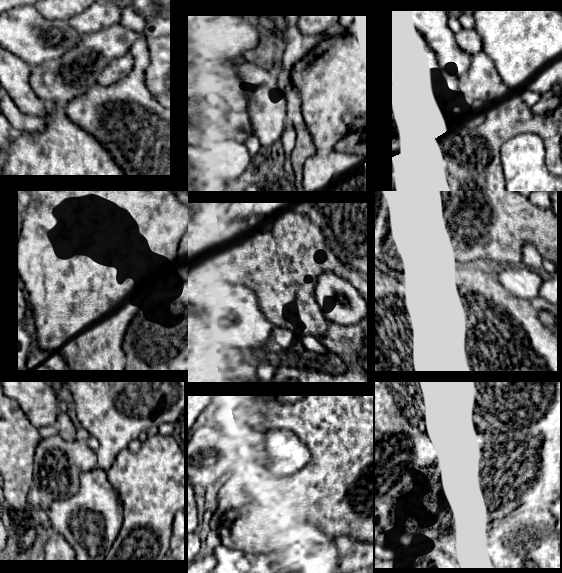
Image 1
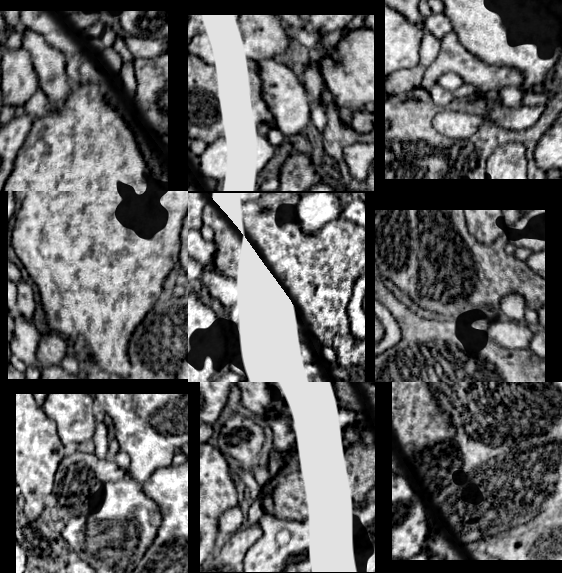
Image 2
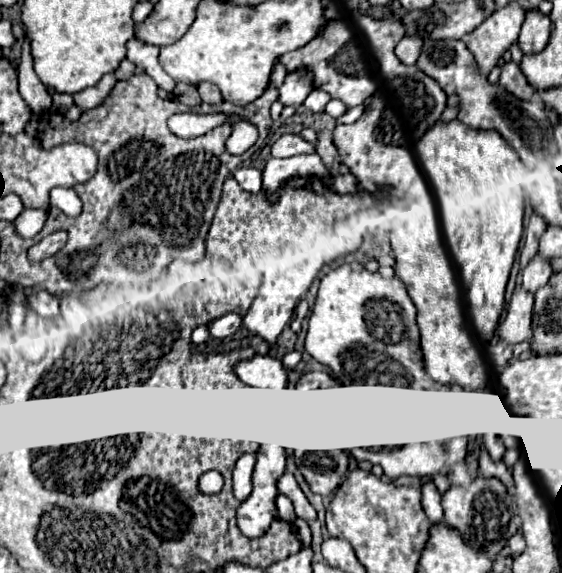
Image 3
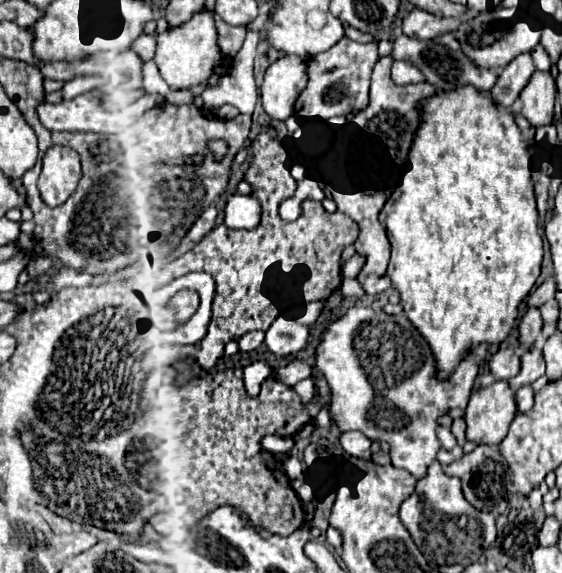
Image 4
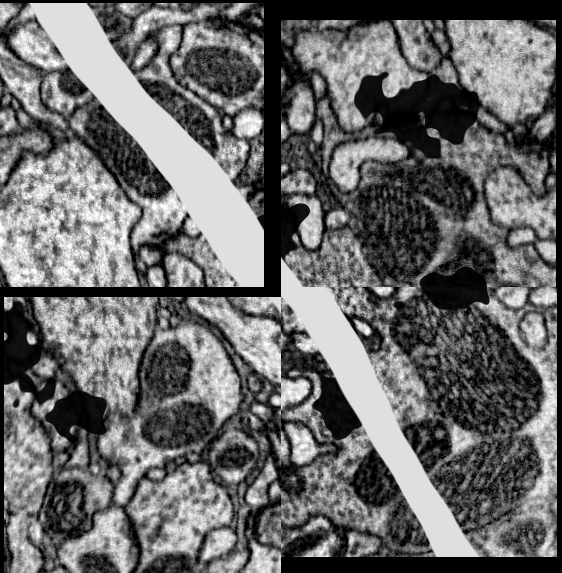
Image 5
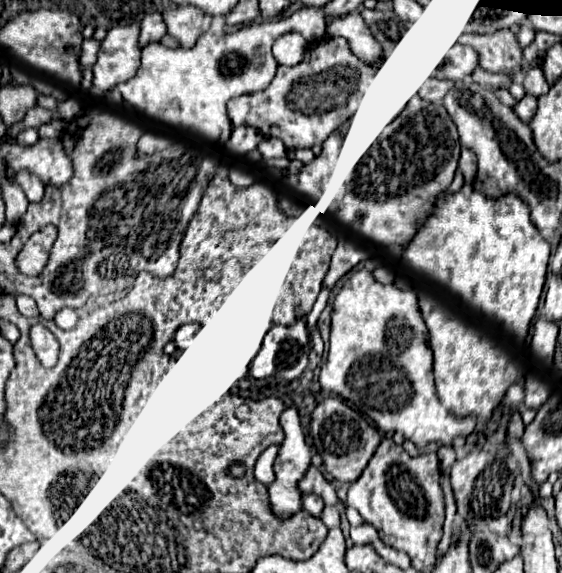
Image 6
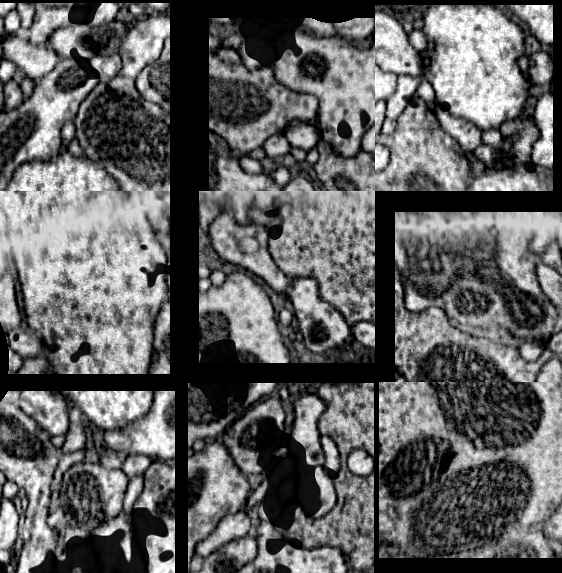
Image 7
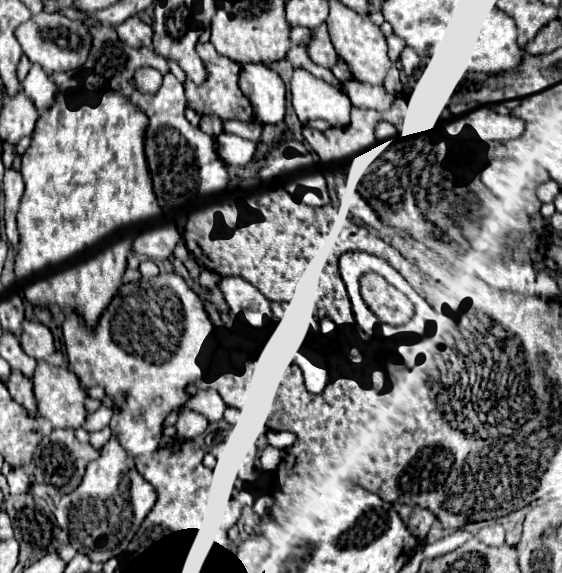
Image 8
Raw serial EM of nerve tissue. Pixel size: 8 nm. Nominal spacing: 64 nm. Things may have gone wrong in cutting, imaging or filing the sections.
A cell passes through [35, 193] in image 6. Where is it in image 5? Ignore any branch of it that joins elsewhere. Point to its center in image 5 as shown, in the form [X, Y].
[520, 236]

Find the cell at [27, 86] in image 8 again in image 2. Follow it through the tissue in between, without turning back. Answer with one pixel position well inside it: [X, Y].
[50, 67]

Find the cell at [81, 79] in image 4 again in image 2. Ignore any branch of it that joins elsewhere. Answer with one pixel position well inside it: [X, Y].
[510, 95]

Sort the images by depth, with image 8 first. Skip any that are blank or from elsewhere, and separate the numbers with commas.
8, 4, 2, 1, 5, 3, 7, 6

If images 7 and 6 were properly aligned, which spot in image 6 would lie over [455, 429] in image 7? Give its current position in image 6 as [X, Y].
[114, 430]

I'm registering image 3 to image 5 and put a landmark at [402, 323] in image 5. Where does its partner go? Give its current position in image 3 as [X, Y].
[166, 326]

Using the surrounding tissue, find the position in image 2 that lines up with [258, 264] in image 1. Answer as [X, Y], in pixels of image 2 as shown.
[301, 278]

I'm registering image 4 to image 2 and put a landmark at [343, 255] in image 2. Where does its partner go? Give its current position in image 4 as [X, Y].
[224, 259]

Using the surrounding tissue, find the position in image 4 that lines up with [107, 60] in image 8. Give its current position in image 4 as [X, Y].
[448, 54]

